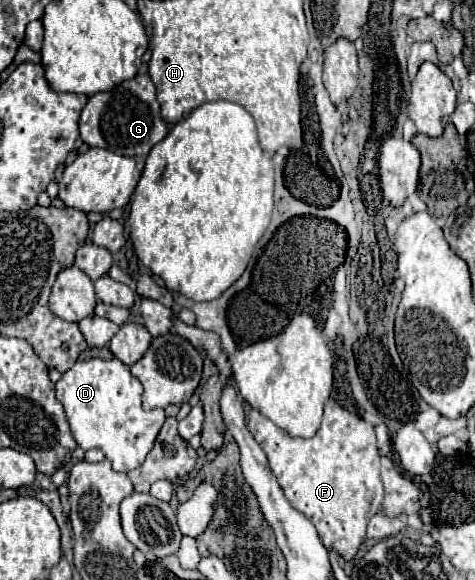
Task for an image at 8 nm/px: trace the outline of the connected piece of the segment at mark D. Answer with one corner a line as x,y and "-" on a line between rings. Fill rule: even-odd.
117,358
83,360
69,368
55,384
55,388
57,400
63,404
67,420
71,424
71,432
83,450
99,446
111,460
115,472
129,472
143,464
165,422
165,412
161,408
143,410
143,386
129,372
129,366
125,366

